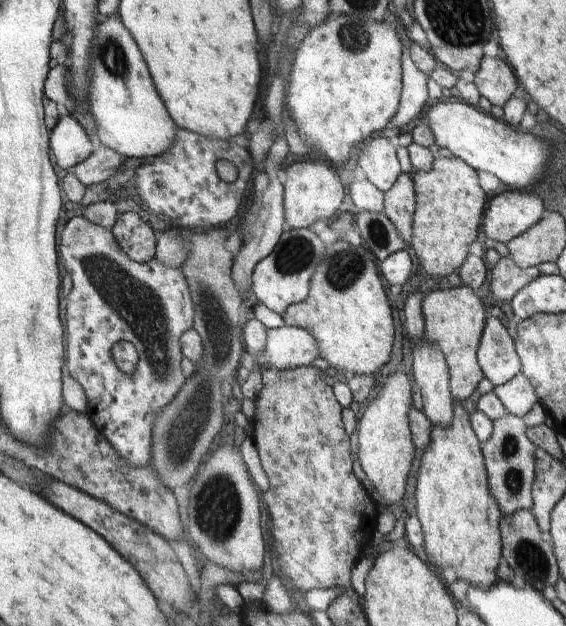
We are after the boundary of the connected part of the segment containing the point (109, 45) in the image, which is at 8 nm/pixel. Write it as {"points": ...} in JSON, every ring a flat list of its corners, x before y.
{"points":[[119,16,101,18,89,56,89,112,97,124,101,146,131,158,133,162,159,158,173,148,177,124,157,94,147,64]]}

